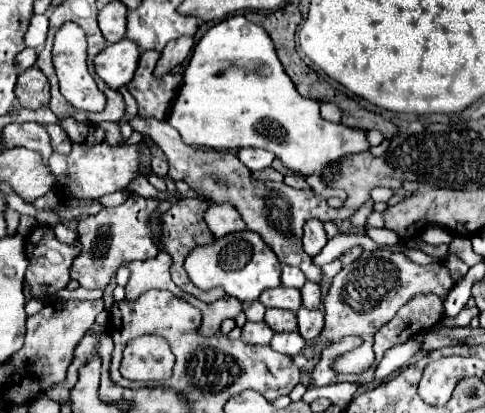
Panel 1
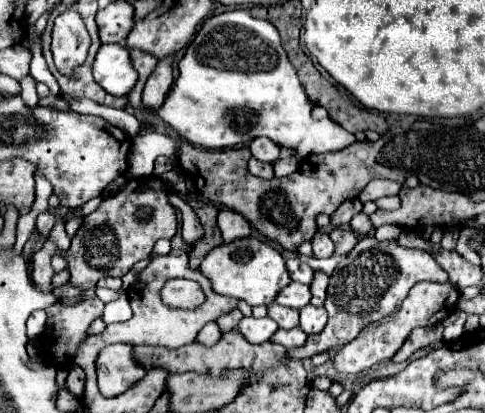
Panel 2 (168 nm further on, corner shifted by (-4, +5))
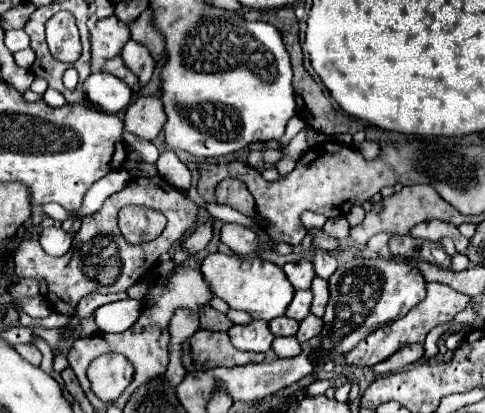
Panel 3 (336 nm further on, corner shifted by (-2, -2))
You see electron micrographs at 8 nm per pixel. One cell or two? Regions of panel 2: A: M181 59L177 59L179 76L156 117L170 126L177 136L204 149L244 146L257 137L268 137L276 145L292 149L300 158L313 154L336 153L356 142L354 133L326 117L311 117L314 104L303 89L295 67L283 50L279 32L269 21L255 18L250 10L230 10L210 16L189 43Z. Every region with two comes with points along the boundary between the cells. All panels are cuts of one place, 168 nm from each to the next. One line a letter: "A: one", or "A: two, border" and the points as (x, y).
A: one

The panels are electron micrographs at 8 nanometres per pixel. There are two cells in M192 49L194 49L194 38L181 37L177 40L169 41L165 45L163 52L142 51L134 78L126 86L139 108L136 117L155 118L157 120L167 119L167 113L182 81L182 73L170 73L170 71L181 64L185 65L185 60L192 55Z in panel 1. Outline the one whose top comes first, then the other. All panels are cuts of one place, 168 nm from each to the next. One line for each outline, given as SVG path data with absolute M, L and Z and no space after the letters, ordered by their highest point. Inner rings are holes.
M181 37L169 41L163 52L160 52L161 56L157 59L157 65L153 69L153 76L162 78L164 74L170 73L176 66L185 65L185 60L192 55L192 49L194 49L193 37Z
M153 50L142 51L134 78L126 86L137 102L138 118L166 120L181 84L182 73L167 73L162 78L153 76L153 69L160 56L160 53Z

